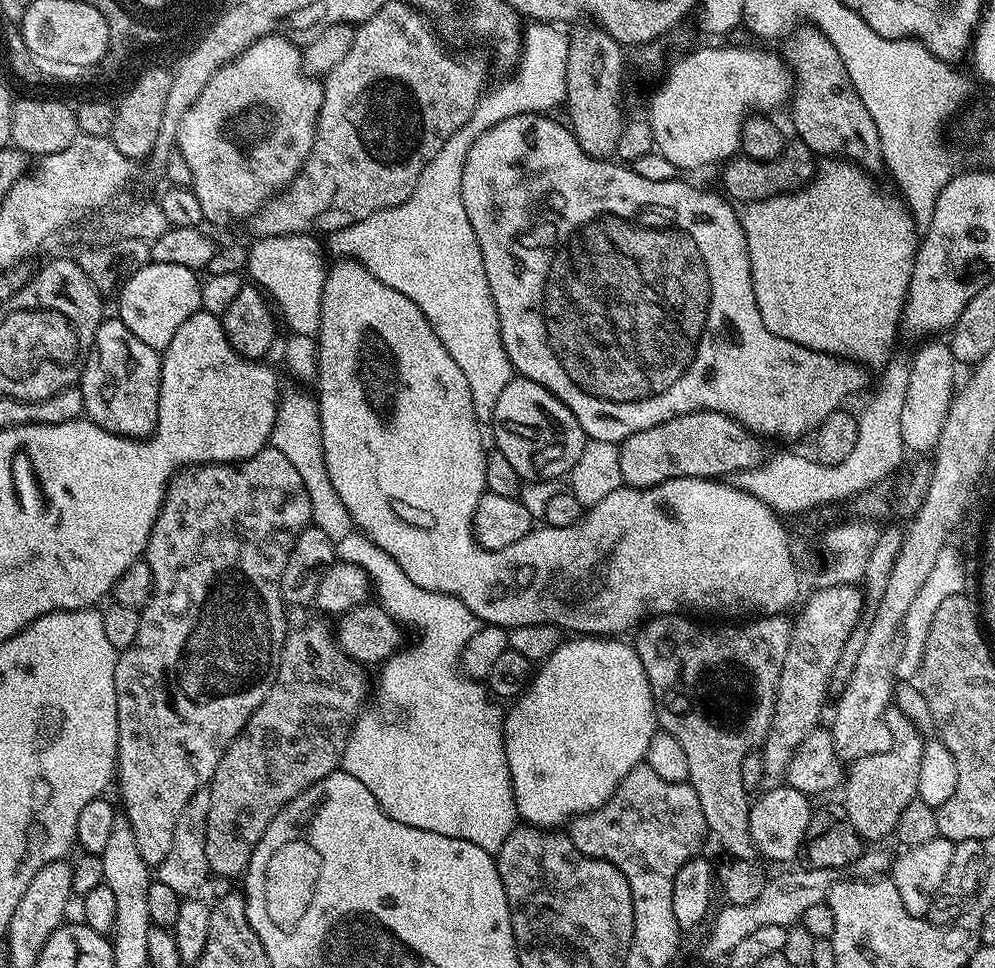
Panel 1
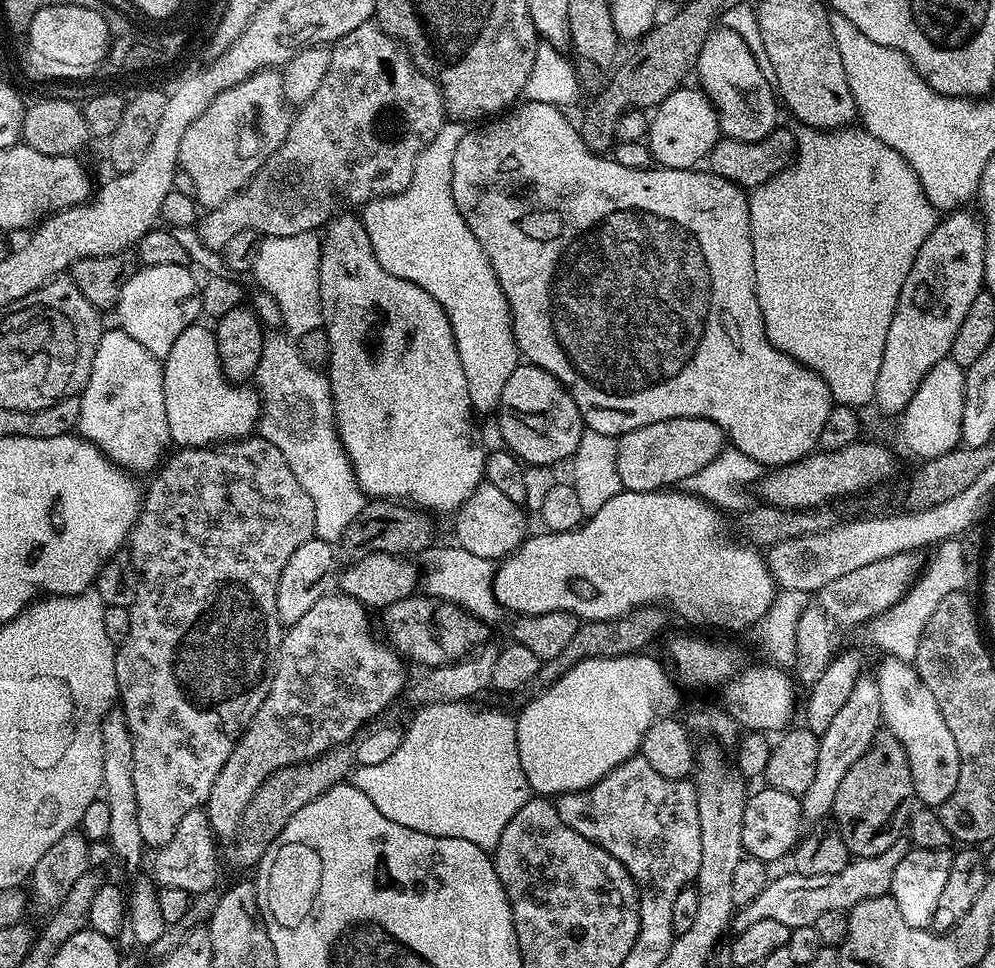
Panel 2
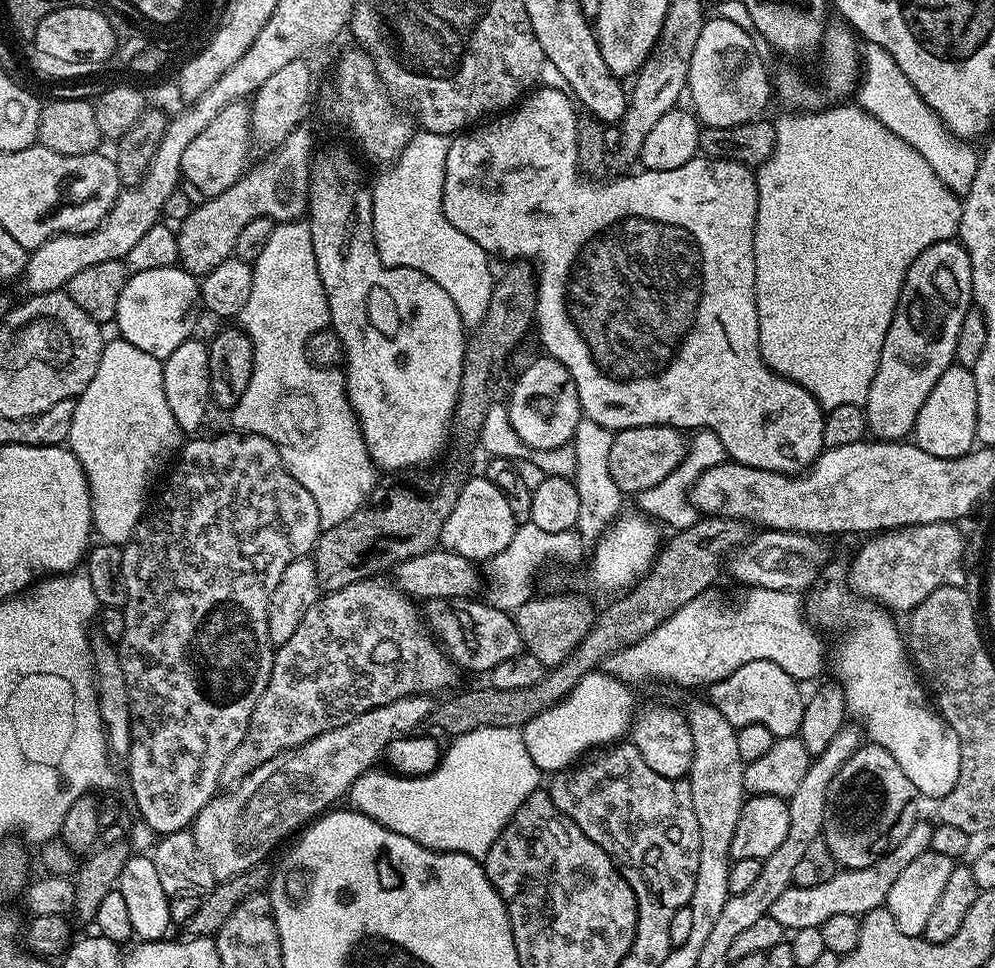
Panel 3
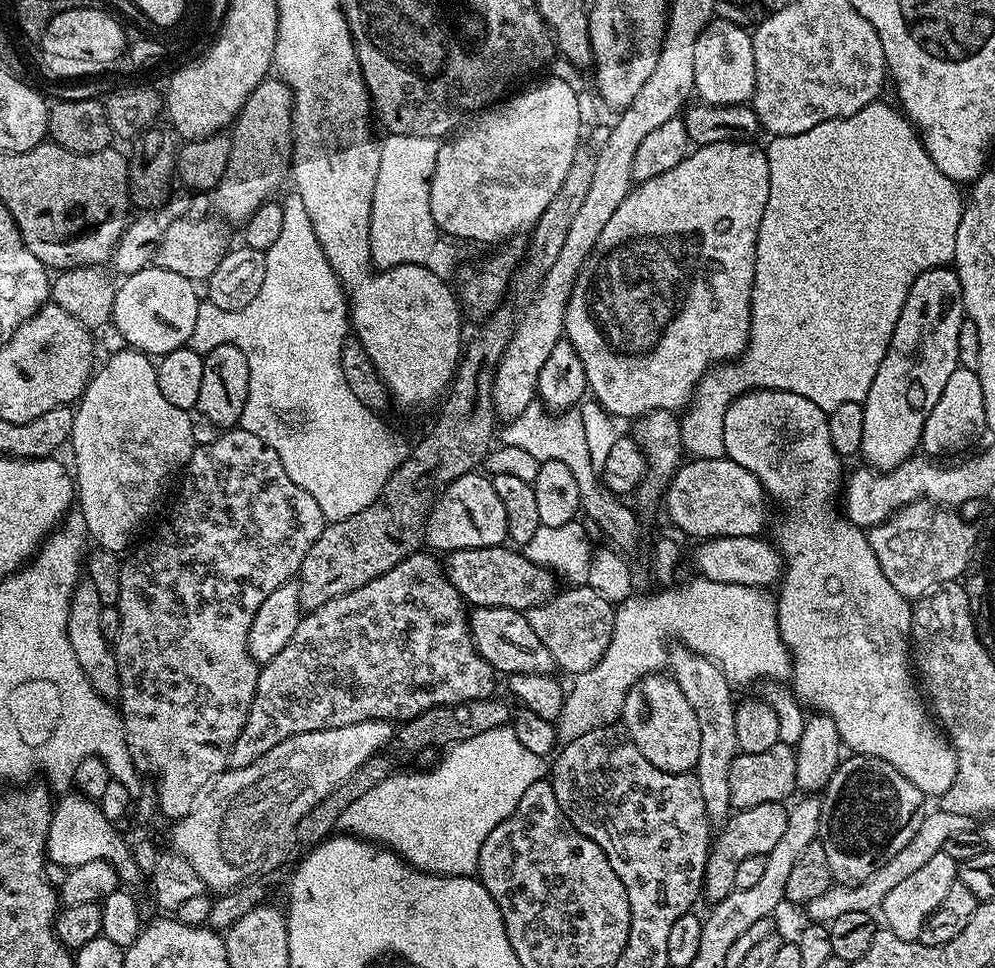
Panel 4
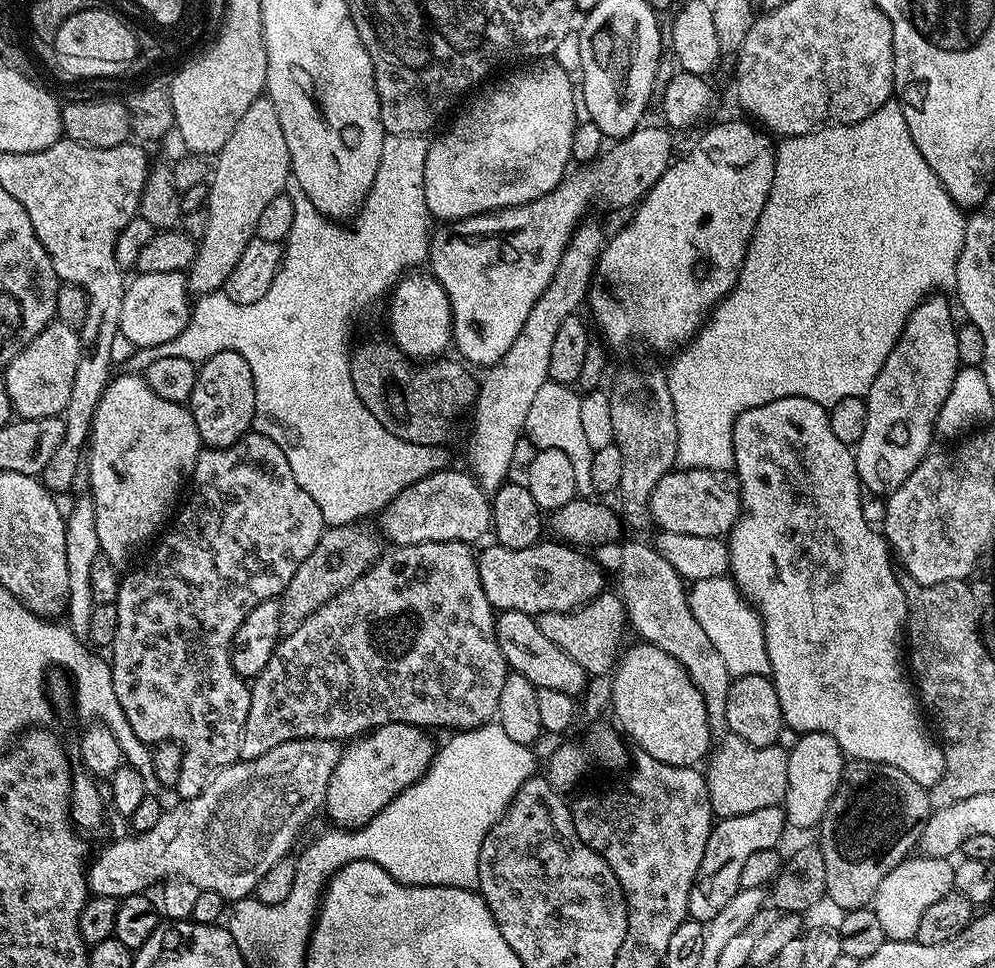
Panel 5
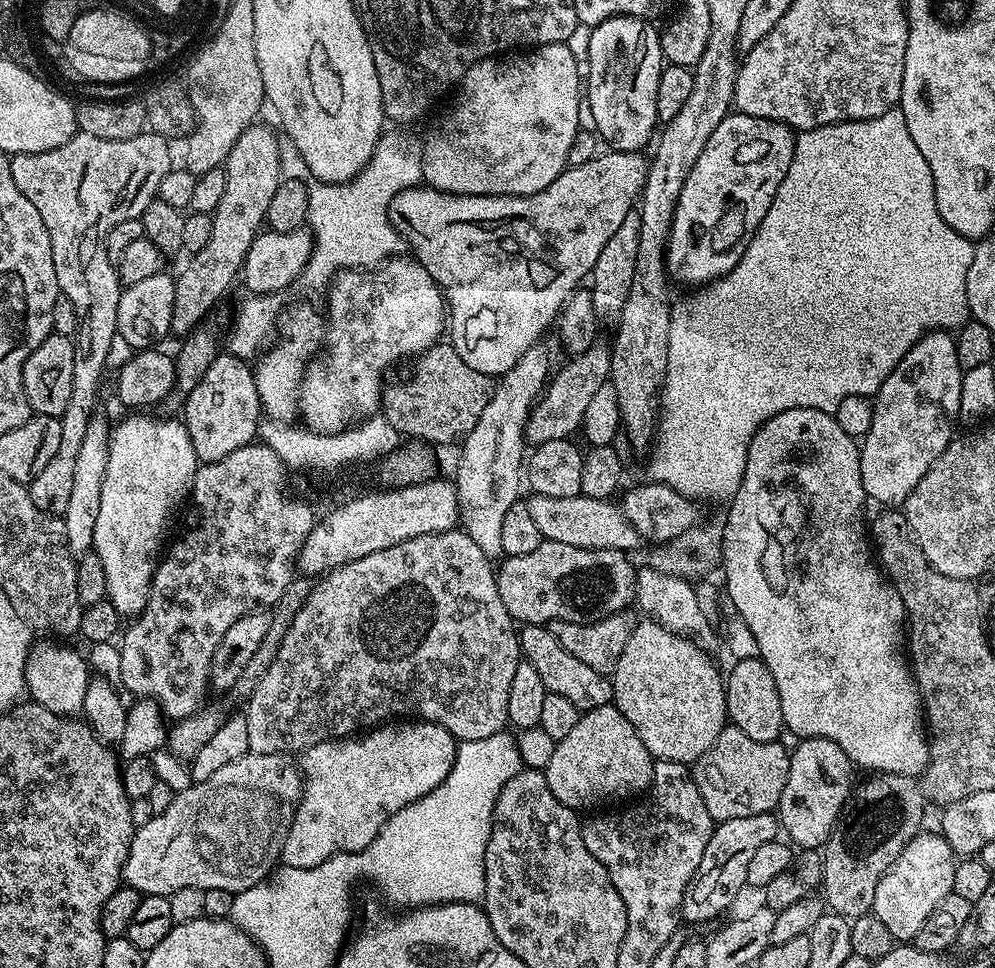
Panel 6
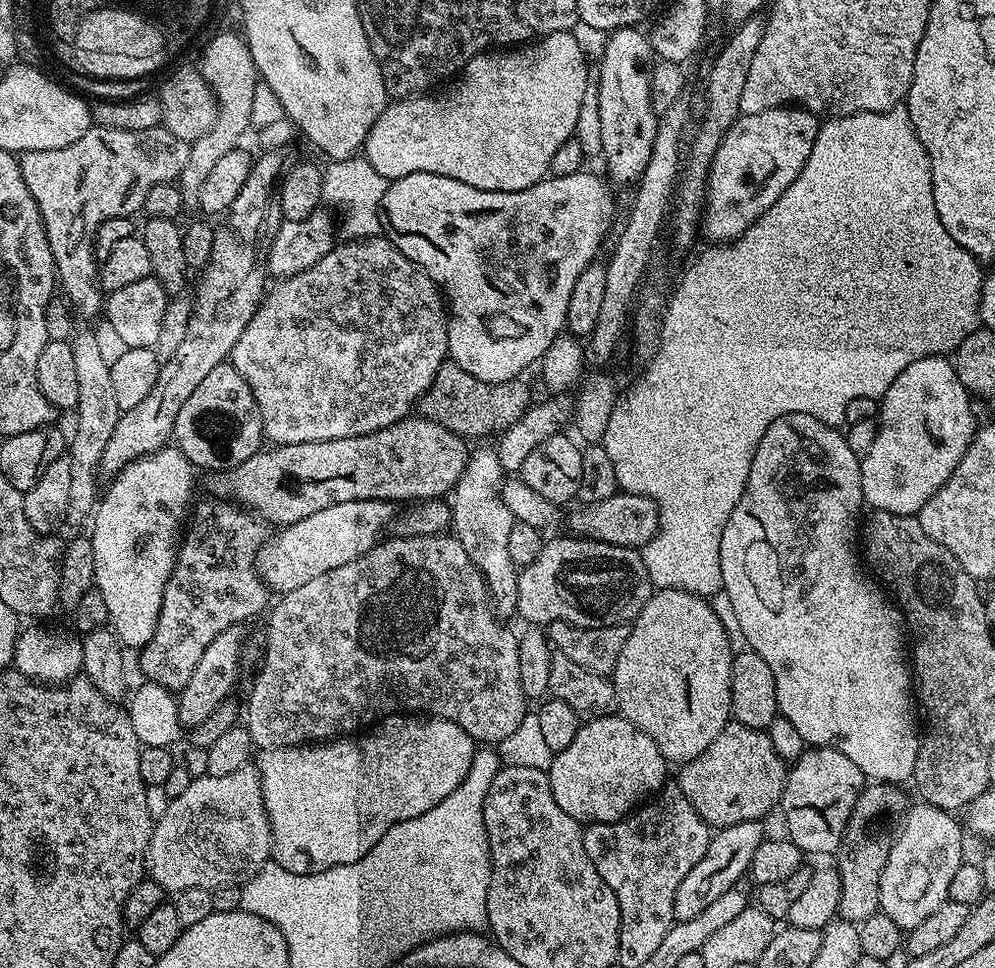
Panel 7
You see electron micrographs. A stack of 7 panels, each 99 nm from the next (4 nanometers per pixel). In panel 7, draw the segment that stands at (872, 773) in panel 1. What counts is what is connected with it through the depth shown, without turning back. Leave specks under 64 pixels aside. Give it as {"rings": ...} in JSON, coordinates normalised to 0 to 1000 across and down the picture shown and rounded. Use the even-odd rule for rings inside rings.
{"rings":[[[876,808],[865,818],[842,877],[844,889],[838,893],[846,911],[843,949],[853,950],[855,955],[863,957],[867,950],[874,948],[874,944],[884,941],[882,919],[886,911],[886,899],[890,895],[890,886],[894,886],[898,861],[915,834],[909,816],[899,810]]]}

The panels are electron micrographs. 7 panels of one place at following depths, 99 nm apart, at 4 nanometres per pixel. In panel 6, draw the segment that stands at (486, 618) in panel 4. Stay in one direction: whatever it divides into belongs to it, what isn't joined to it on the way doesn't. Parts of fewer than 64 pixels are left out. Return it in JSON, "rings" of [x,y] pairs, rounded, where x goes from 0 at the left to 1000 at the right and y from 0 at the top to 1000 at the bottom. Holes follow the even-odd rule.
{"rings":[[[529,645],[522,650],[523,677],[541,694],[550,716],[569,721],[580,730],[582,737],[600,733],[616,726],[615,705],[612,699],[601,696],[601,692],[589,688],[589,684],[577,680],[573,671],[565,668],[565,663],[557,659],[554,648],[545,645]]]}

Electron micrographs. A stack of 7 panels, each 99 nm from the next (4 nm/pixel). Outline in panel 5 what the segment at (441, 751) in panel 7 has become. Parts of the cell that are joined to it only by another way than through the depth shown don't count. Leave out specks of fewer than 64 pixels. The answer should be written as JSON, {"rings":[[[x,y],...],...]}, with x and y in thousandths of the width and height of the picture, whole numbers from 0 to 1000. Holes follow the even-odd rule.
{"rings":[[[389,748],[355,763],[342,778],[340,791],[330,809],[326,835],[335,852],[347,857],[379,843],[402,818],[430,799],[440,773],[429,755],[415,748]]]}

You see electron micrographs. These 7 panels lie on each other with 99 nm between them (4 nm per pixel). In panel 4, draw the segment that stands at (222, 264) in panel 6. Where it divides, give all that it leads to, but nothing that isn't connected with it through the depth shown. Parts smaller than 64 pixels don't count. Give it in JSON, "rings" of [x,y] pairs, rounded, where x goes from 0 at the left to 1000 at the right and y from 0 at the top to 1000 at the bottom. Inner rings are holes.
{"rings":[[[280,81],[264,83],[247,101],[243,114],[237,120],[231,132],[231,163],[227,167],[227,176],[223,184],[212,195],[213,213],[218,224],[226,228],[244,229],[263,213],[265,208],[274,201],[273,197],[280,192],[291,178],[293,168],[293,94]]]}

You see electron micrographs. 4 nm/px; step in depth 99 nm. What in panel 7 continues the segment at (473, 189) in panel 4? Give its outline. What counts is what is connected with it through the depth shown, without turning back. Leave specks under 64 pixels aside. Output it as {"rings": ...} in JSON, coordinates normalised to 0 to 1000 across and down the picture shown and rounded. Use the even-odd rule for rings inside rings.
{"rings":[[[574,31],[545,37],[528,44],[526,48],[515,48],[510,52],[481,54],[481,56],[472,60],[470,66],[466,67],[464,73],[457,80],[456,86],[458,88],[447,99],[415,97],[395,102],[380,122],[380,126],[376,126],[376,130],[366,148],[364,160],[367,165],[372,167],[372,171],[376,171],[376,176],[380,176],[380,180],[384,180],[391,188],[404,184],[408,180],[431,178],[448,184],[456,184],[460,188],[468,188],[468,192],[476,192],[480,196],[496,196],[497,198],[529,196],[552,181],[554,164],[557,159],[560,158],[561,153],[567,147],[577,140],[579,127],[581,126],[581,114],[585,107],[585,97],[589,94],[592,67],[592,59],[587,57],[585,48],[581,48],[581,39],[577,39]]]}

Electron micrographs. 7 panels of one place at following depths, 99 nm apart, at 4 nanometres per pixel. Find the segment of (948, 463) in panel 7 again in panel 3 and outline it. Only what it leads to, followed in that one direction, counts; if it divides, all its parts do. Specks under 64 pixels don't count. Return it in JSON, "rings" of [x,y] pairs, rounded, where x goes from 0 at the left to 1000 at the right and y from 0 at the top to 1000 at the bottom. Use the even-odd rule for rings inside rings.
{"rings":[[[964,247],[948,248],[931,258],[911,279],[911,287],[907,291],[907,300],[903,308],[903,316],[898,320],[898,329],[894,333],[894,341],[890,341],[890,353],[886,353],[886,370],[882,374],[882,382],[878,386],[878,395],[874,395],[872,414],[867,417],[868,429],[872,431],[872,444],[882,455],[910,454],[918,445],[920,434],[927,417],[939,402],[949,383],[958,377],[963,357],[963,341],[967,341],[967,329],[971,329],[973,319],[978,317],[977,276],[973,259]]]}

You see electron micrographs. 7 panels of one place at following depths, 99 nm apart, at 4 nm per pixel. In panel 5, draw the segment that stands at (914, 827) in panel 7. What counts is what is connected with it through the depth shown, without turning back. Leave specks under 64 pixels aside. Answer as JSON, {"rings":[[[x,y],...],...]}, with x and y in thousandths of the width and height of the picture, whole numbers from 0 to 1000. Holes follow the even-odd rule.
{"rings":[[[914,883],[890,907],[878,924],[875,932],[876,941],[882,944],[882,952],[886,957],[889,968],[893,971],[919,971],[923,965],[923,957],[927,954],[927,944],[939,936],[943,928],[951,928],[959,918],[959,893],[948,884]]]}

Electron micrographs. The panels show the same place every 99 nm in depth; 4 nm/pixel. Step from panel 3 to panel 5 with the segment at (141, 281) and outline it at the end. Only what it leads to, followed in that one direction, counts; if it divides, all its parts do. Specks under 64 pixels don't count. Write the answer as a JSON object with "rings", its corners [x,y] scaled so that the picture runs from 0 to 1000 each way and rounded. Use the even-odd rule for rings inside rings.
{"rings":[[[143,281],[136,287],[138,289],[134,293],[132,290],[125,300],[121,346],[131,349],[131,353],[138,360],[163,357],[179,349],[179,345],[187,341],[189,326],[193,323],[188,288],[180,281],[171,283]]]}

